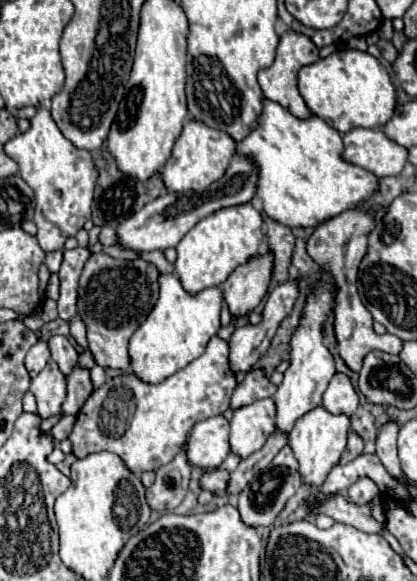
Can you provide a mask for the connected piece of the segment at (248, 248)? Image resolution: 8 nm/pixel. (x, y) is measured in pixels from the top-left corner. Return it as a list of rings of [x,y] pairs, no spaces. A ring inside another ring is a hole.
[[[251,203],[223,207],[205,217],[203,221],[199,221],[191,231],[185,233],[185,237],[175,247],[177,249],[175,275],[181,279],[181,285],[189,293],[223,285],[223,281],[233,273],[237,265],[243,265],[247,259],[259,253],[259,245],[263,239],[261,225],[263,225],[261,213]]]

